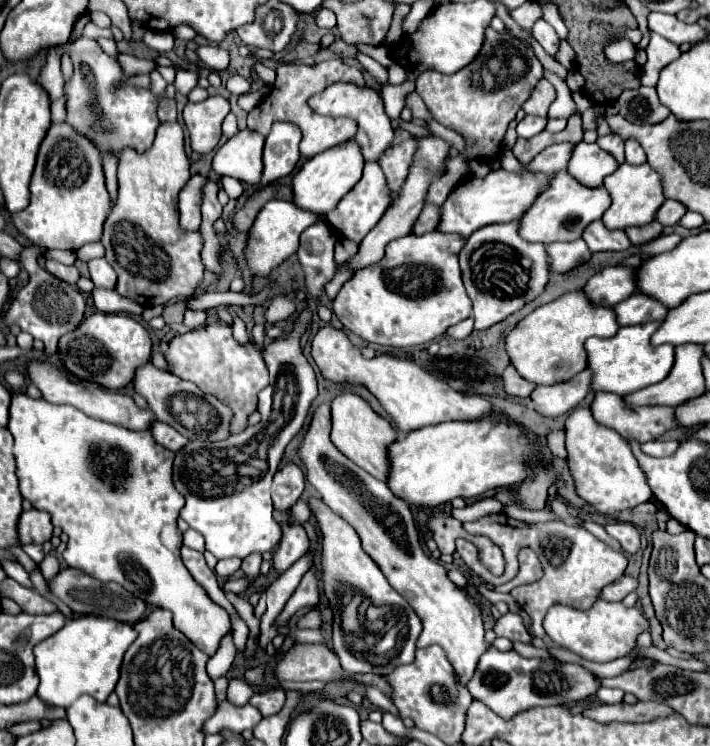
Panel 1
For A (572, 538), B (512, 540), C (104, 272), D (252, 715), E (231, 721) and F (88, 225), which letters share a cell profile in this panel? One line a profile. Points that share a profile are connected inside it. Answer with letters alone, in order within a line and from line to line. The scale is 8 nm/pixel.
A B
C
D E
F

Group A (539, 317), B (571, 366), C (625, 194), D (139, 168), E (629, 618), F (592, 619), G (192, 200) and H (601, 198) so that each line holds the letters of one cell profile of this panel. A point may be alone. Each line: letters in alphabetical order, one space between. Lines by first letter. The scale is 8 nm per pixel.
A B
C
D
E F
G
H

